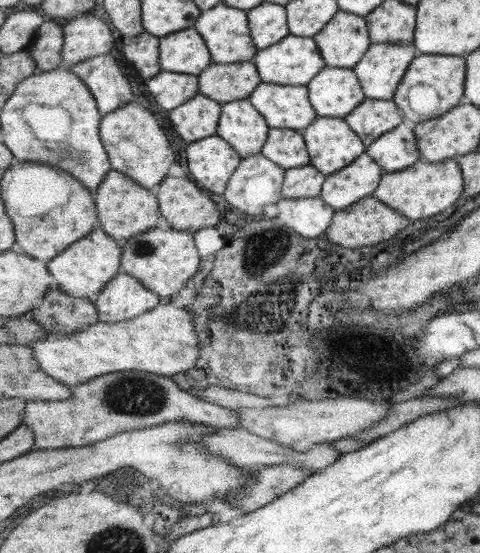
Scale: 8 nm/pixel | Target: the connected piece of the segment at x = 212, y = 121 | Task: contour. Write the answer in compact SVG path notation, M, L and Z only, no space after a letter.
M200 93L170 113L176 130L191 144L219 133L224 110L219 101Z

